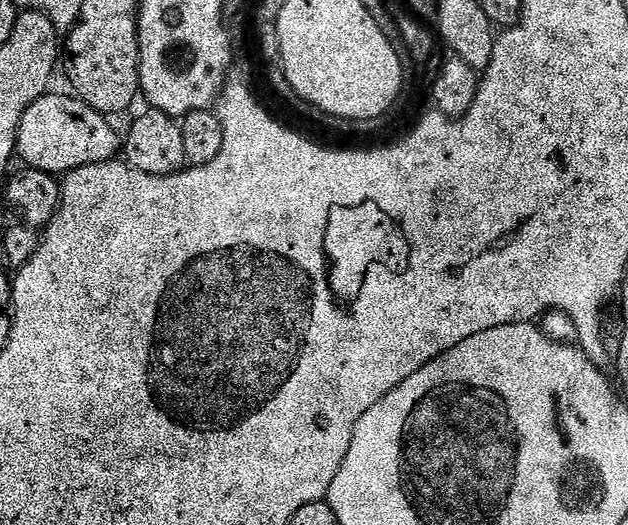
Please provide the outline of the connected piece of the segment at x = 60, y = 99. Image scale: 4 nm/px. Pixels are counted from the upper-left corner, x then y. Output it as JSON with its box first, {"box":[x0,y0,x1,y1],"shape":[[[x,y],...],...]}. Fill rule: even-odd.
{"box":[16,91,122,175],"shape":[[[55,91],[49,92],[47,95],[39,97],[39,99],[32,104],[26,111],[26,115],[22,115],[22,123],[20,124],[20,130],[18,131],[18,139],[16,140],[16,152],[18,154],[19,160],[24,160],[23,164],[30,169],[37,169],[38,171],[50,173],[53,175],[67,175],[73,173],[78,167],[90,167],[94,163],[106,163],[107,161],[113,160],[121,152],[122,149],[122,137],[121,134],[116,134],[116,129],[111,125],[109,118],[105,114],[94,111],[90,106],[81,101],[79,97],[75,95],[67,95],[68,97],[63,97],[60,93],[55,93]]]}

